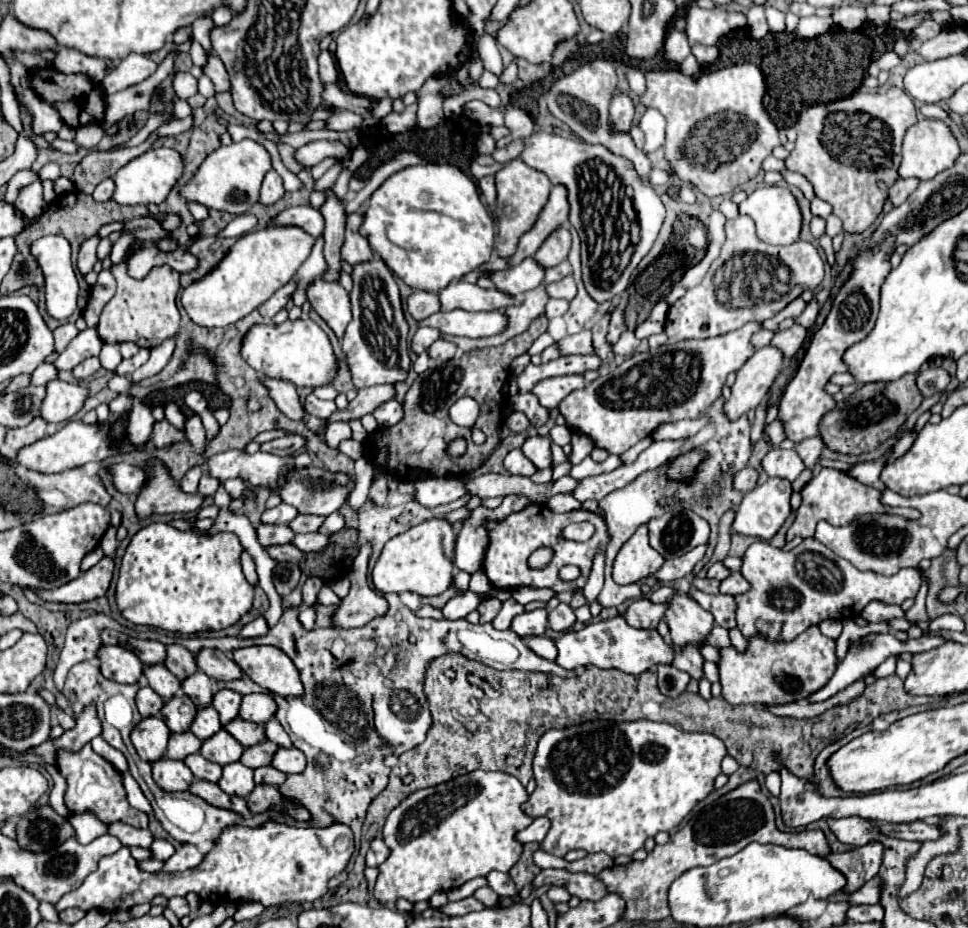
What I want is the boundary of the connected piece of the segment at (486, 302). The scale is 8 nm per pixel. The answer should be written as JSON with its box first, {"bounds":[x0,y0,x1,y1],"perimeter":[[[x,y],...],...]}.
{"bounds":[439,280,519,312],"perimeter":[[[457,280],[451,282],[445,292],[439,292],[439,302],[441,302],[441,312],[451,312],[451,310],[497,310],[505,308],[511,304],[519,304],[517,298],[507,296],[505,292],[499,292],[497,288],[483,290],[477,284],[471,284],[467,280]]]}

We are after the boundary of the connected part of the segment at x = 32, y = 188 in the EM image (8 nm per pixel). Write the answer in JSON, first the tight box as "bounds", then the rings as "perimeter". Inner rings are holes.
{"bounds":[15,178,45,224],"perimeter":[[[37,178],[35,182],[31,182],[29,186],[19,190],[19,196],[15,200],[17,208],[23,208],[25,214],[25,224],[33,222],[35,218],[39,218],[39,214],[45,210],[45,200],[43,200],[43,186],[41,180]]]}

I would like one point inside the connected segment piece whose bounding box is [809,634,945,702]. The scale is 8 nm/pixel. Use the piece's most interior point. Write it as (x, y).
(862, 658)

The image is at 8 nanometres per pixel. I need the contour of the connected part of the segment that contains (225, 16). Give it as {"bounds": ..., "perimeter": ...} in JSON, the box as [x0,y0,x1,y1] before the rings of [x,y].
{"bounds":[211,8,233,28],"perimeter":[[[217,8],[217,10],[211,14],[211,20],[213,20],[213,26],[215,26],[215,28],[229,24],[231,18],[233,18],[233,14],[231,14],[227,8]]]}

